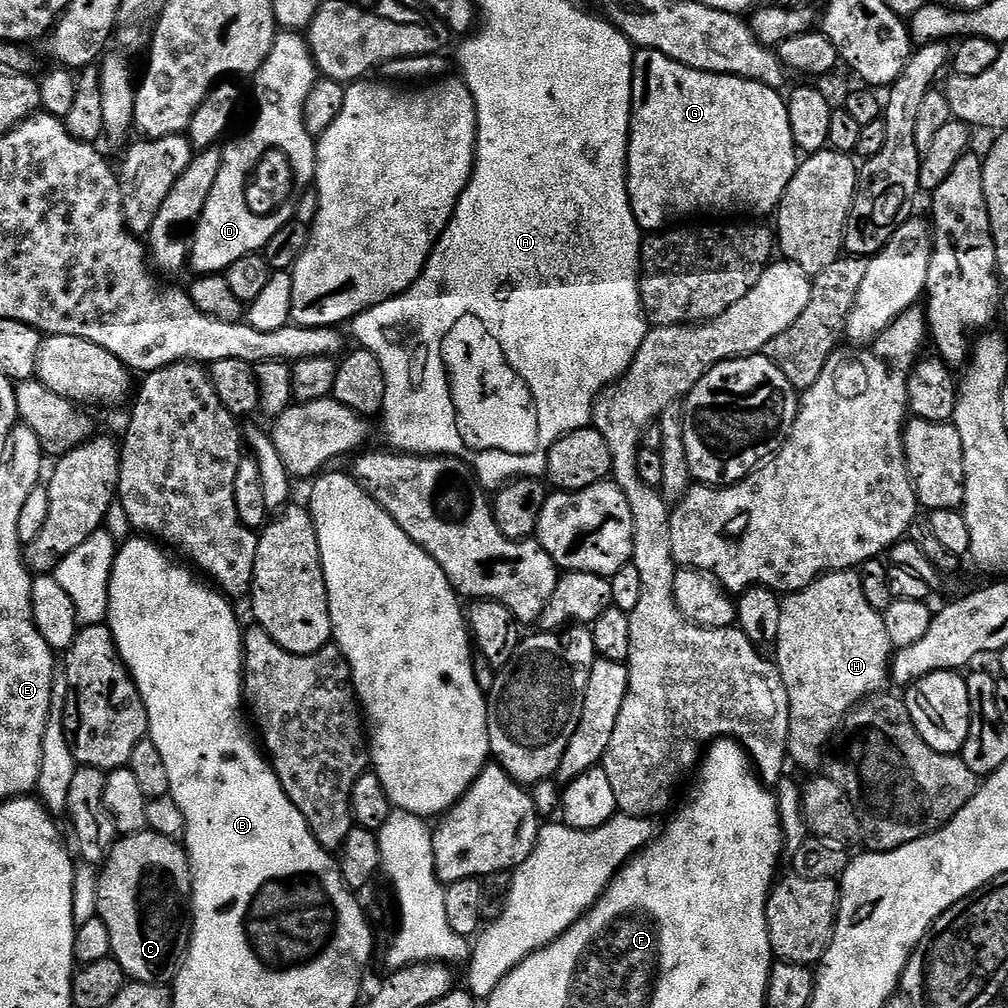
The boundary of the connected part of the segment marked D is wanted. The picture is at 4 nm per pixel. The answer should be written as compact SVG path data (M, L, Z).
M287 30L277 31L274 42L270 46L270 54L262 62L262 66L254 73L256 80L256 121L248 128L245 136L240 136L237 140L229 142L228 146L223 147L223 160L217 181L214 188L206 200L203 215L196 220L190 234L190 268L196 274L224 274L227 273L229 266L242 257L255 255L270 242L270 238L278 230L289 227L292 220L288 212L272 216L271 219L260 220L255 216L249 215L248 207L243 203L241 189L246 170L254 170L261 167L263 158L267 152L277 152L280 156L285 156L286 167L290 169L290 174L300 178L300 180L313 180L316 178L316 140L306 130L304 125L304 103L306 94L315 86L318 79L318 69L316 59L312 57L312 48L307 39L300 32L289 32Z

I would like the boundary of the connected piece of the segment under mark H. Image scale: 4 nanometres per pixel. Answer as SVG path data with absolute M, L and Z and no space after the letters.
M845 570L842 572L829 572L820 577L806 588L801 588L799 592L791 593L783 601L780 610L780 625L778 626L778 638L775 641L776 648L775 663L780 669L780 676L784 679L784 685L788 691L788 701L790 702L790 722L788 723L788 756L796 764L801 764L804 768L816 768L824 760L824 747L832 740L832 735L836 731L841 731L842 725L847 721L850 713L861 702L885 691L884 683L890 680L890 665L894 659L894 645L892 638L884 625L884 617L870 606L866 594L862 590L862 582L855 571Z

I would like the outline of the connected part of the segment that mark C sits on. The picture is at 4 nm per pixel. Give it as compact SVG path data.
M141 830L131 834L124 834L112 845L106 859L103 861L102 869L104 873L100 876L100 889L96 896L100 899L99 919L106 922L106 930L110 930L110 946L112 947L112 956L122 966L125 977L131 978L138 984L155 984L157 986L167 985L175 981L176 973L183 964L185 955L188 951L188 942L192 939L192 914L190 905L192 903L192 865L188 862L188 853L177 841L166 838L162 834L151 830Z

